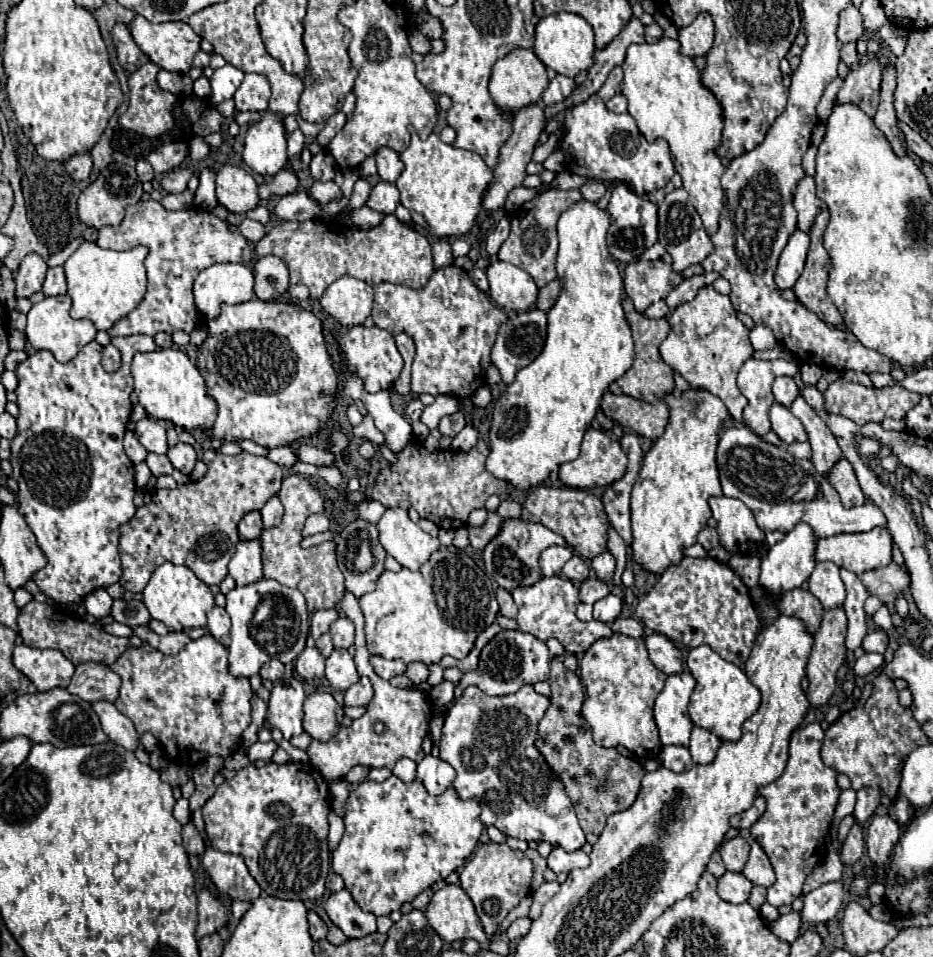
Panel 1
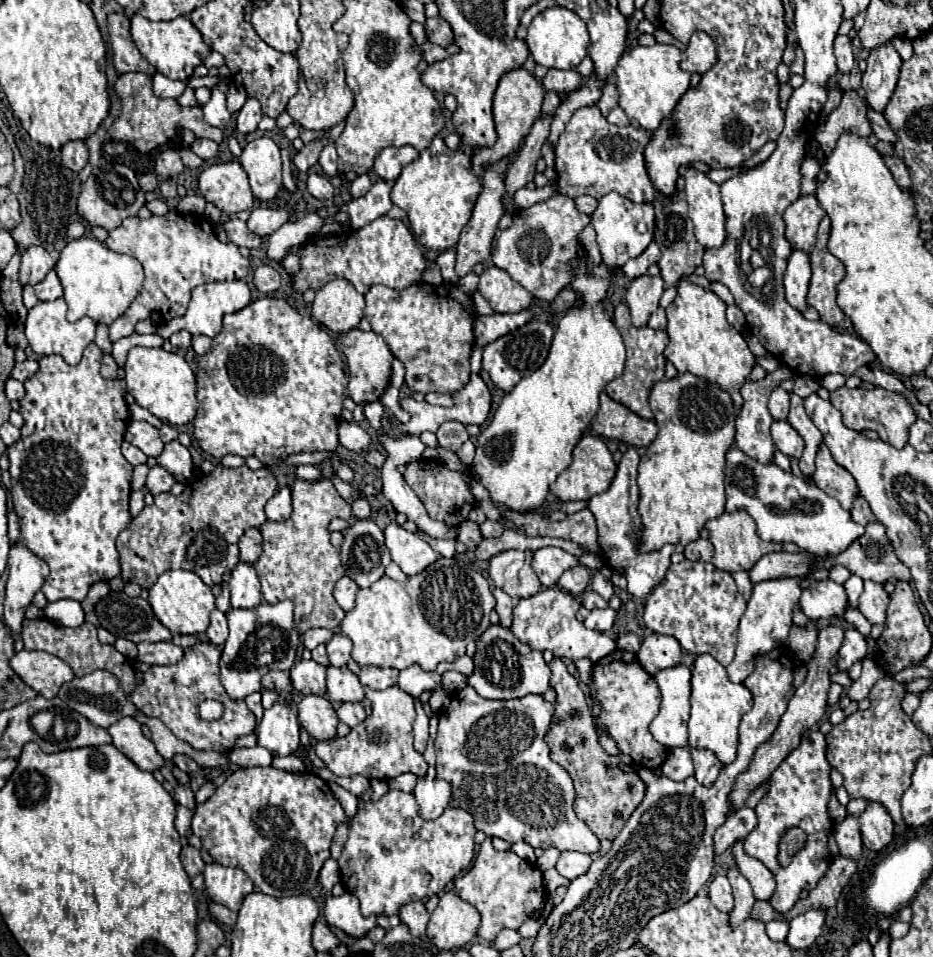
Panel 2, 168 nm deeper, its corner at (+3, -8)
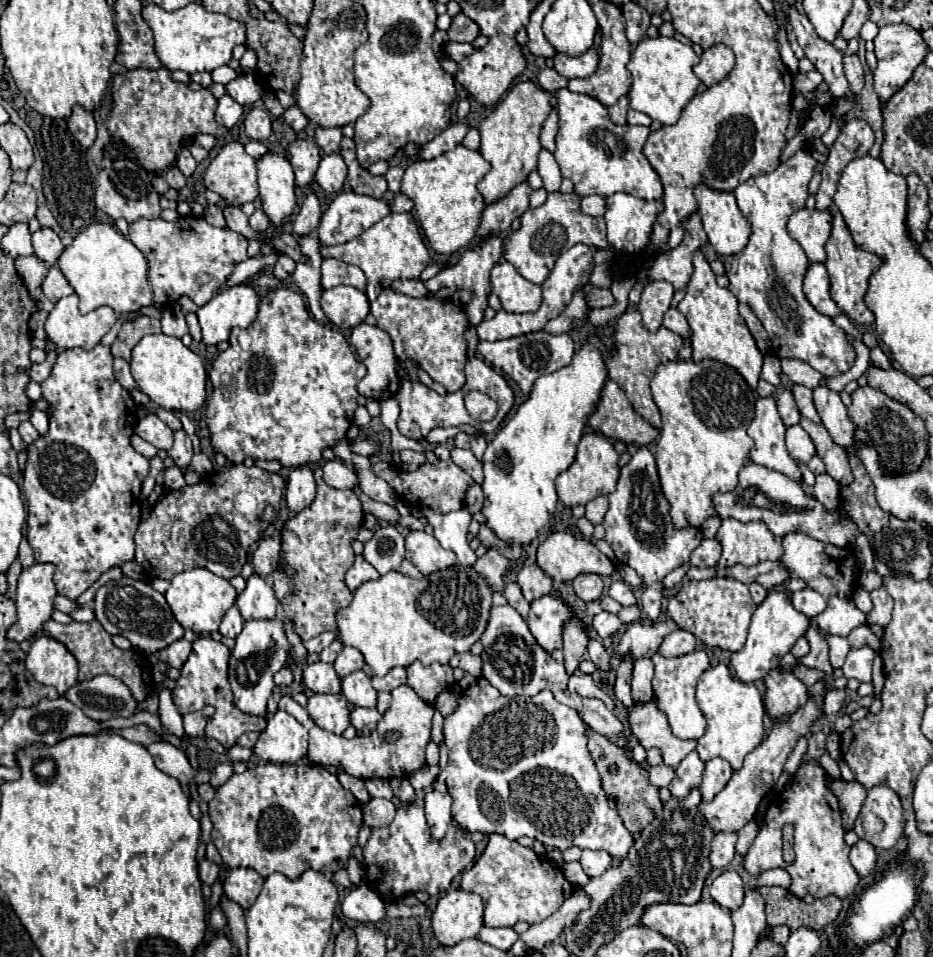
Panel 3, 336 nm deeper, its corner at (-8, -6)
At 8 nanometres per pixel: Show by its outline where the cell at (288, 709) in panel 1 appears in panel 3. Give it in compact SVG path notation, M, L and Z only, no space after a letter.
M276 711L260 733L254 753L270 763L296 763L308 751L308 729L286 711Z

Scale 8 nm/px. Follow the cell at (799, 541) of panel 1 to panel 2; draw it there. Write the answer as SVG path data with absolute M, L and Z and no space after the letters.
M783 577L773 581L761 581L753 587L753 595L747 601L747 611L739 623L739 637L737 637L737 653L731 665L727 667L729 679L735 683L743 683L751 675L751 663L755 661L757 653L769 653L777 645L785 643L787 633L791 629L791 615L793 607L801 597L801 579L799 577Z

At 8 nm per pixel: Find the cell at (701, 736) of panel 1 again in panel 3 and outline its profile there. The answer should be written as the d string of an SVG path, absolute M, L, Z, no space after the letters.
M712 759L706 763L704 769L704 781L700 785L700 795L704 801L712 801L716 797L716 793L720 793L724 789L724 785L730 781L732 775L732 767L724 761L724 759Z

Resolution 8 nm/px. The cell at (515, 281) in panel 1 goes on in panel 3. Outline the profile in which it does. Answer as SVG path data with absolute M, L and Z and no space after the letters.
M504 259L492 269L492 291L500 297L502 309L508 313L538 311L542 303L542 289L526 281L516 267Z

